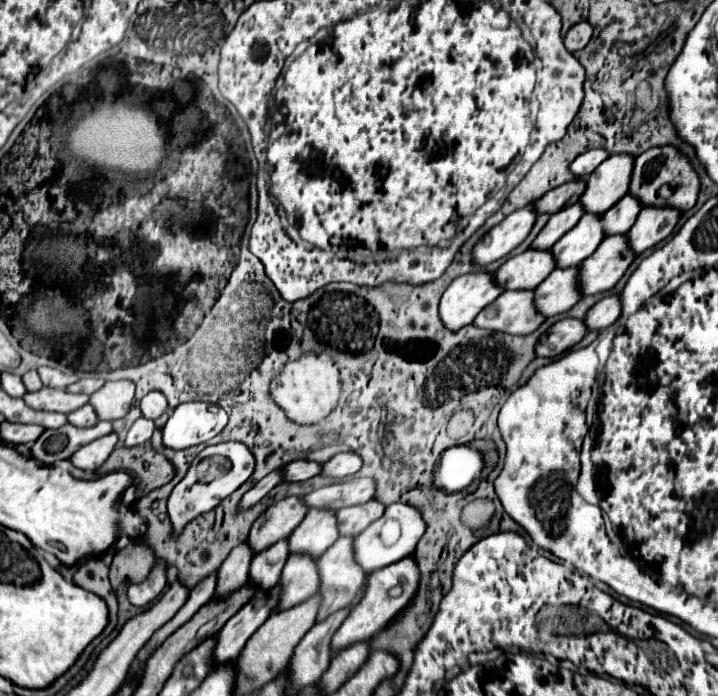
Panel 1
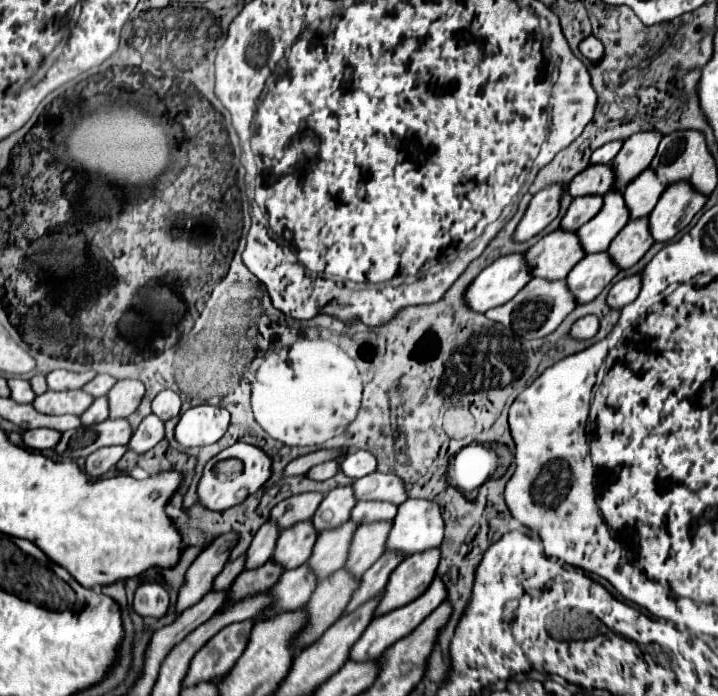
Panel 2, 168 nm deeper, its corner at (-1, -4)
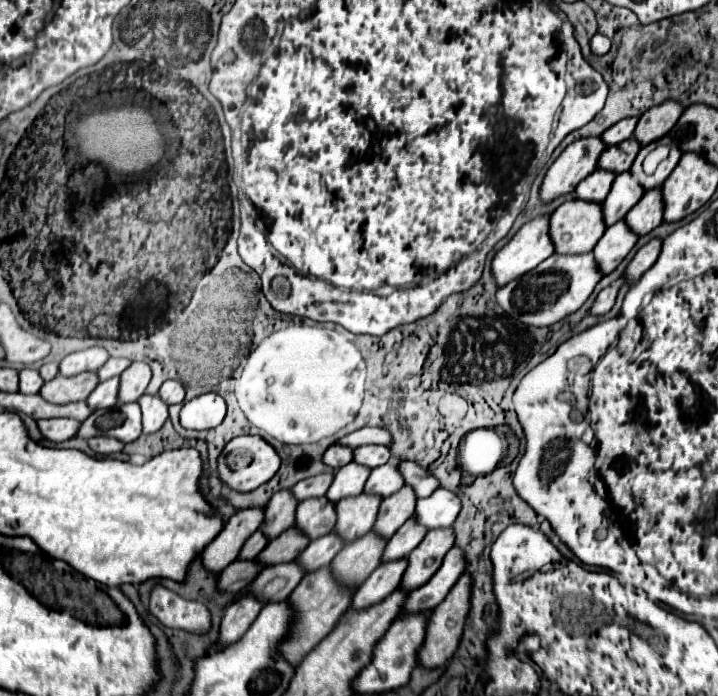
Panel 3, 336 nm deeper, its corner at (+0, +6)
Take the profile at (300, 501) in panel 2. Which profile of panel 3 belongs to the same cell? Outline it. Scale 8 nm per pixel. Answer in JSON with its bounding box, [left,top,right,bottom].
[292,474,334,500]

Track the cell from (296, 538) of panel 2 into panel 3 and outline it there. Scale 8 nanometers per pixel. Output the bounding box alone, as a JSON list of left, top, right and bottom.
[296,496,336,540]

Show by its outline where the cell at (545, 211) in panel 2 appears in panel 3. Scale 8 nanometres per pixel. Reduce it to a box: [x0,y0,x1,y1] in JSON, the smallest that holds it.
[540,136,606,202]

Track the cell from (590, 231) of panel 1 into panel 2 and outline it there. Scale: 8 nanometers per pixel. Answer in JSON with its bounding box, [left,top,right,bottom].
[577,192,629,254]

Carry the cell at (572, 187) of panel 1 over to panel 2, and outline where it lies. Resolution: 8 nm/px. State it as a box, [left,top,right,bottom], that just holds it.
[569,164,613,198]

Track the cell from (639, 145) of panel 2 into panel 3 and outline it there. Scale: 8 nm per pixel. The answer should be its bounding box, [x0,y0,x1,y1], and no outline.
[634,100,684,146]

